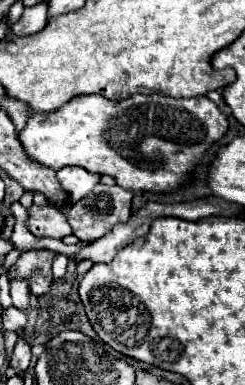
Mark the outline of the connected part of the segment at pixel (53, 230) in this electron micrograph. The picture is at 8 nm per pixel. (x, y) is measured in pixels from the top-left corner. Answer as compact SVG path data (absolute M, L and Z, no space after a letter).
M32 204L28 208L26 228L38 238L48 236L48 238L62 240L64 236L72 234L70 224L66 222L66 218L60 210L50 208L50 206L36 206L36 204Z

